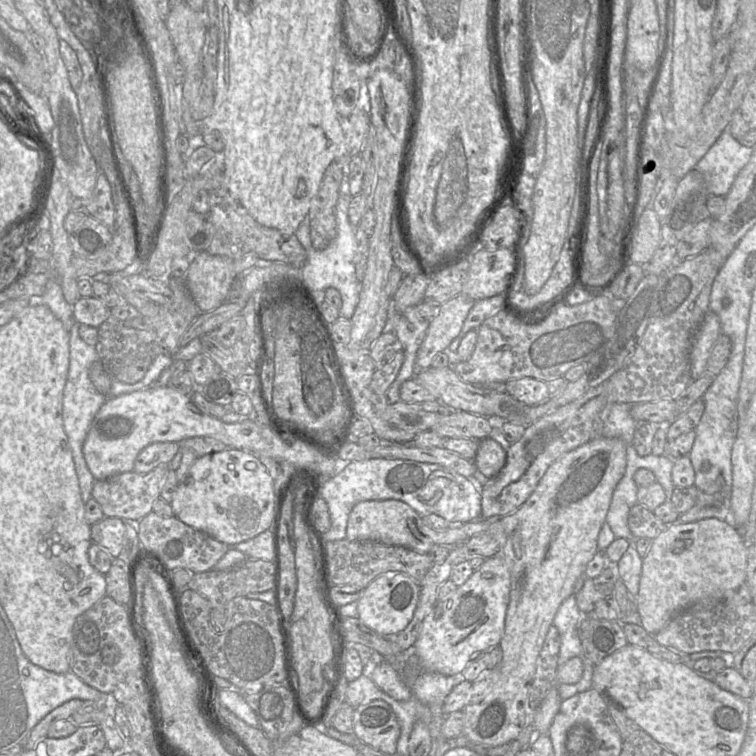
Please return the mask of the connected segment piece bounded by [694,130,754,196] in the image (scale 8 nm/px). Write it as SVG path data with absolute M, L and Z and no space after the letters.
M725 130L694 169L703 174L710 195L725 196L753 151L754 148L742 145Z

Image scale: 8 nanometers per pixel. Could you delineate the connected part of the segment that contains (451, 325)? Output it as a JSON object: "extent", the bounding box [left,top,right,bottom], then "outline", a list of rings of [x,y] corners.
{"extent":[416,294,475,370],"outline":[[[460,294],[439,306],[438,315],[430,321],[426,335],[416,354],[417,370],[430,367],[437,353],[444,351],[460,334],[475,300]]]}

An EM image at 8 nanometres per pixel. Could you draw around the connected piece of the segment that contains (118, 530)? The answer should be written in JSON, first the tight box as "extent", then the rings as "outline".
{"extent":[91,517,128,558],"outline":[[[104,517],[91,525],[92,542],[104,548],[112,558],[118,558],[124,549],[128,521],[118,517]]]}

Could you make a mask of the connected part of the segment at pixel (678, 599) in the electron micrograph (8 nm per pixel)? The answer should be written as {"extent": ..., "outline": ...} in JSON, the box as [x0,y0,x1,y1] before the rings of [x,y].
{"extent":[636,518,747,635],"outline":[[[707,518],[691,523],[672,523],[668,528],[659,534],[652,541],[652,546],[648,554],[643,558],[642,574],[640,579],[639,591],[636,595],[637,608],[640,614],[642,627],[651,635],[655,635],[679,612],[700,602],[717,602],[720,599],[728,596],[731,592],[737,589],[743,582],[746,582],[747,568],[747,543],[739,533],[735,525],[717,518]]]}

